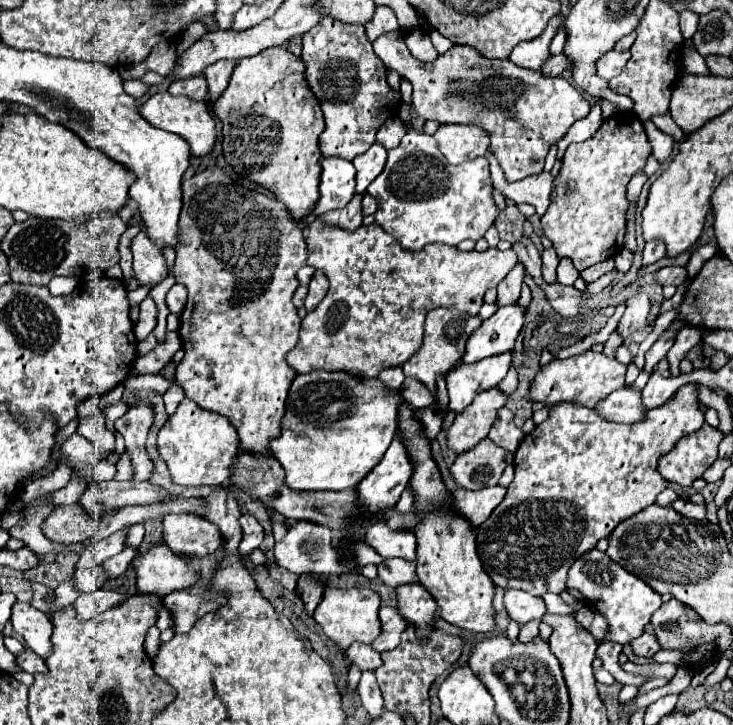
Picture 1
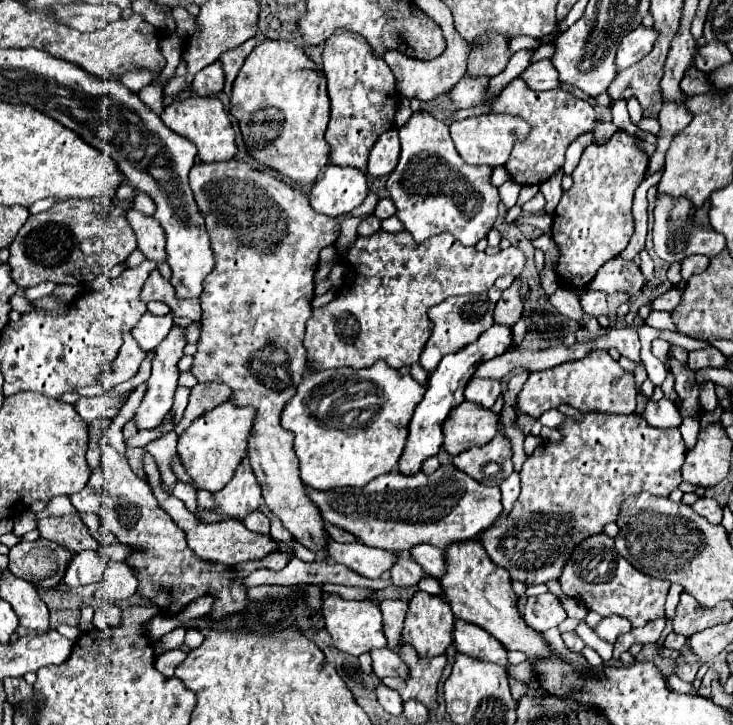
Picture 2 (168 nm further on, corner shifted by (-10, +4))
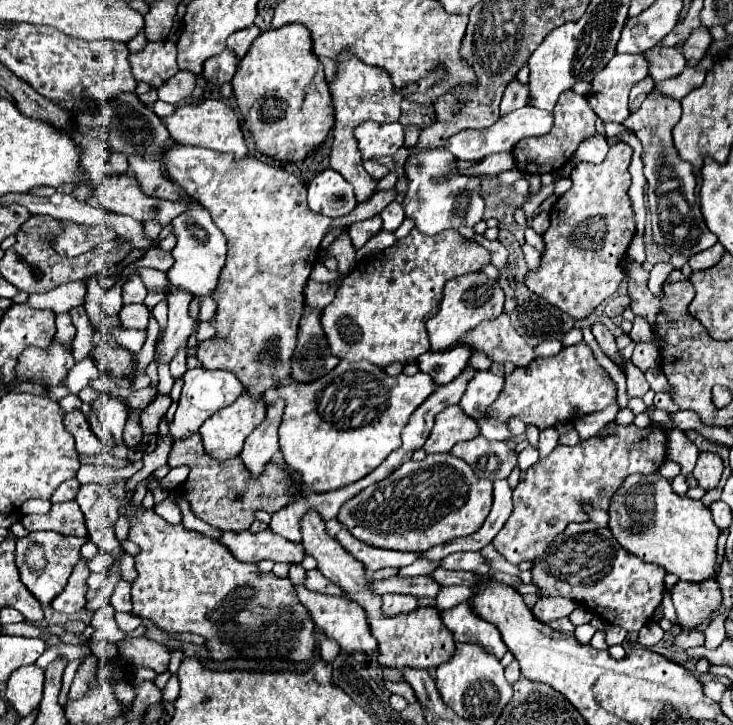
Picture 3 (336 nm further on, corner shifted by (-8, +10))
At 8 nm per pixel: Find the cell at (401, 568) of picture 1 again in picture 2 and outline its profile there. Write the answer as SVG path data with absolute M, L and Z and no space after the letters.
M423 578L421 582L419 582L419 588L423 590L423 592L427 592L427 594L437 594L437 596L441 596L443 594L443 588L441 588L441 584L435 580L435 578Z

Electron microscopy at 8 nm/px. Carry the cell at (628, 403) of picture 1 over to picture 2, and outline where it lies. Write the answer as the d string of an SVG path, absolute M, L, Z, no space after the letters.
M647 400L643 418L655 428L679 428L683 422L679 410L671 400L659 400L659 402Z

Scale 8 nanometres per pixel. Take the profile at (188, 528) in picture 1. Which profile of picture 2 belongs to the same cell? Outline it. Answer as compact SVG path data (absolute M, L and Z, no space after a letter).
M148 452L145 453L143 459L143 467L148 476L148 482L153 486L153 494L159 502L159 506L171 514L171 520L185 532L187 536L187 544L189 548L203 560L209 560L209 562L221 562L221 564L229 564L229 566L235 566L239 562L247 562L247 560L263 560L265 556L273 554L279 550L279 546L271 540L271 536L263 536L263 534L257 534L257 532L251 532L245 528L243 522L239 520L227 520L227 522L219 522L219 524L203 524L199 522L199 518L195 514L191 514L185 504L175 498L175 496L169 496L161 490L161 475L154 458Z

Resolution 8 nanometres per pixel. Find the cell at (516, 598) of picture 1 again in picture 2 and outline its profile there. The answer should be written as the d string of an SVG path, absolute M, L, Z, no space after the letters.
M547 592L541 596L531 596L527 600L523 618L525 618L527 626L531 626L533 630L545 632L549 628L559 626L567 618L567 614L565 614L561 602L551 592Z

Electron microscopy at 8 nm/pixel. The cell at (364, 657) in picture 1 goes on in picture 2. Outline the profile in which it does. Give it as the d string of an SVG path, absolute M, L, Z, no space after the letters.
M389 648L371 650L371 658L373 658L373 672L379 678L385 678L385 676L409 678L407 664L399 658L399 654L395 650L389 650Z

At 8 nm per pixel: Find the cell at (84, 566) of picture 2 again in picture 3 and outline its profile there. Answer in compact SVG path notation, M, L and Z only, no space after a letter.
M87 558L79 560L77 568L69 576L69 582L67 582L65 590L51 602L51 606L55 610L59 610L63 614L75 614L75 612L79 612L87 604L87 598L85 598L85 594L89 590L87 578L91 574L91 568L89 568L87 562L89 562Z

